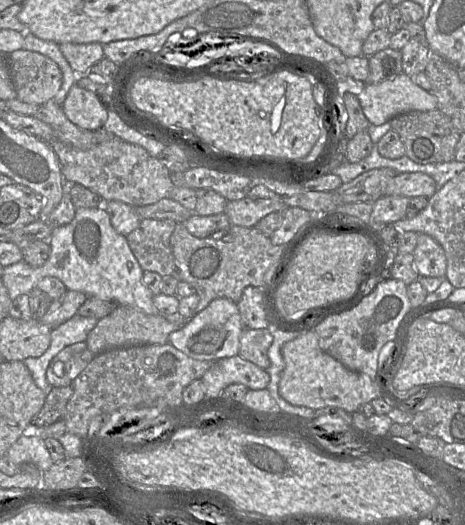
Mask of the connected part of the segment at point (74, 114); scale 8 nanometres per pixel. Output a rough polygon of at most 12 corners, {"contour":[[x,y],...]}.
{"contour":[[76,83],[62,109],[73,124],[101,129],[108,111],[99,96]]}

